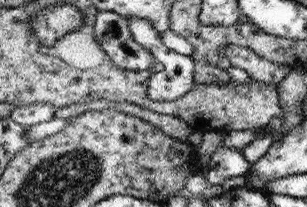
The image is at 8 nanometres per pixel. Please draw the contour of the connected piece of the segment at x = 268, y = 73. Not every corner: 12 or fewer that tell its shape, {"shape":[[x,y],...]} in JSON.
{"shape":[[226,45],[231,66],[253,80],[278,84],[291,65],[279,65],[248,47]]}

